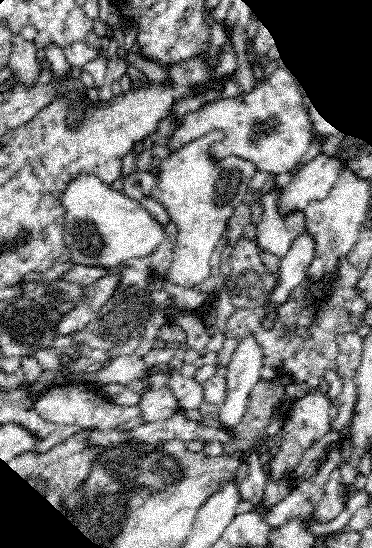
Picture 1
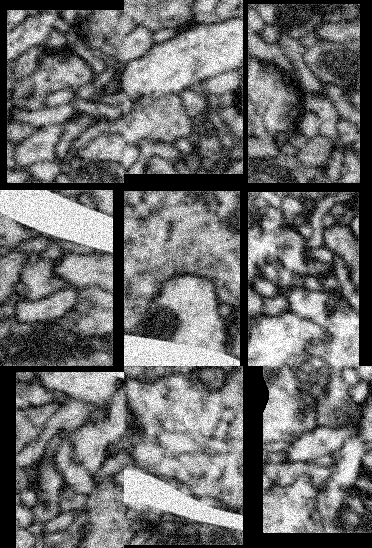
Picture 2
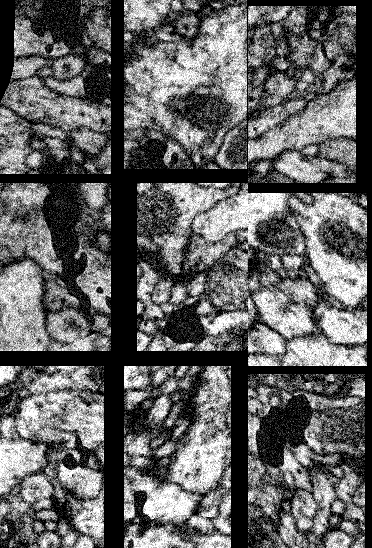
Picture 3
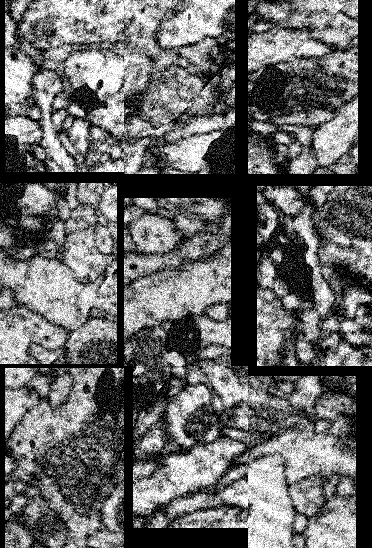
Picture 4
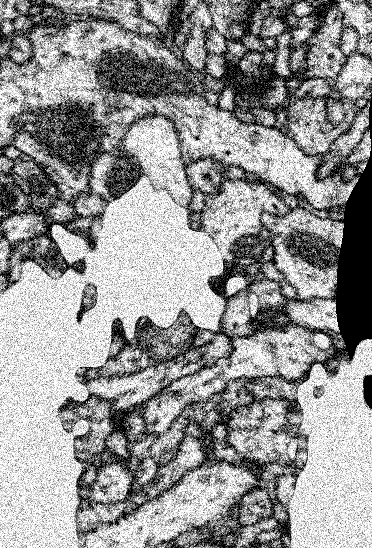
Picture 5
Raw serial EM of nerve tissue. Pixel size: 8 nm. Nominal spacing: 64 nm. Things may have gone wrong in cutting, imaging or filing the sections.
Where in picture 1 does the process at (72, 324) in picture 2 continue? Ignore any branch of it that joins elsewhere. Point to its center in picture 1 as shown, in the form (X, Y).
(333, 223)

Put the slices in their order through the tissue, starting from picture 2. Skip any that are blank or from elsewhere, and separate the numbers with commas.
2, 1, 3, 5, 4

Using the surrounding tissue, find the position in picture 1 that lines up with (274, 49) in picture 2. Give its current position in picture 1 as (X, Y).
(42, 371)

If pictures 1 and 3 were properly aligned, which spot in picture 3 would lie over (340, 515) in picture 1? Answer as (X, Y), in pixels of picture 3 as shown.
(98, 155)

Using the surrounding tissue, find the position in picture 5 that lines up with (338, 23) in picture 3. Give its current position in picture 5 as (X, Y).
(183, 403)

